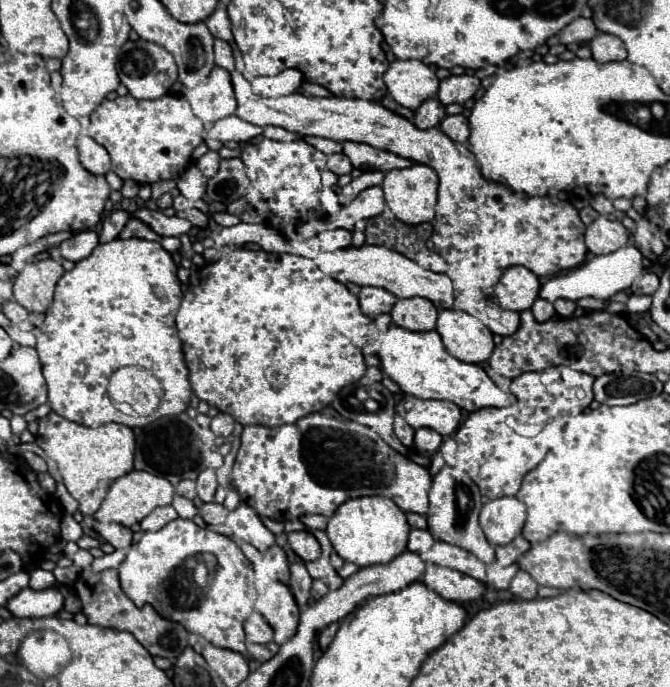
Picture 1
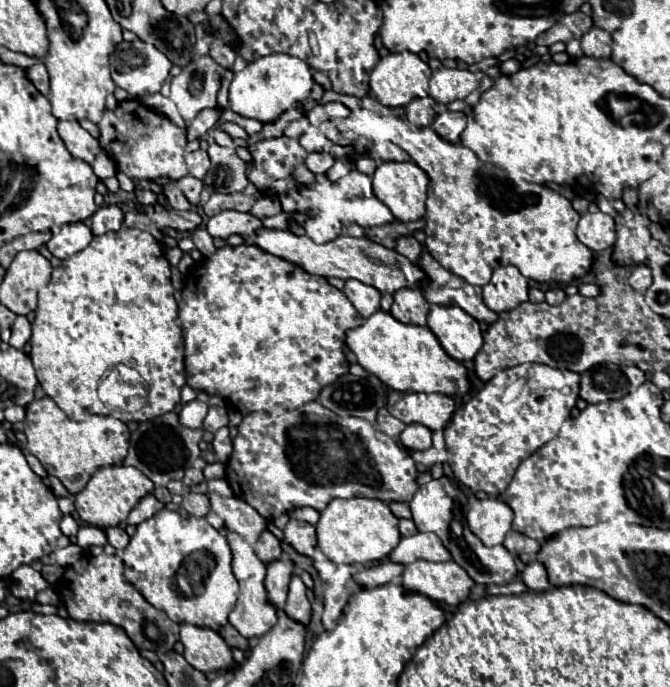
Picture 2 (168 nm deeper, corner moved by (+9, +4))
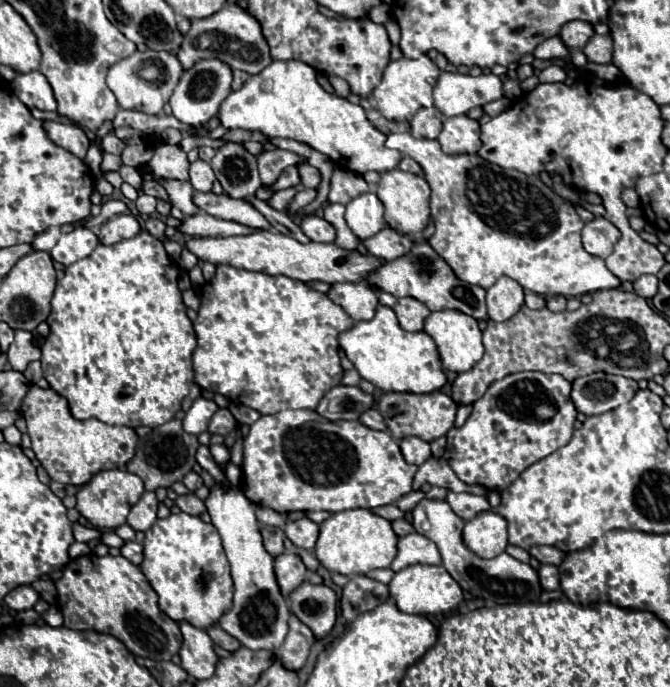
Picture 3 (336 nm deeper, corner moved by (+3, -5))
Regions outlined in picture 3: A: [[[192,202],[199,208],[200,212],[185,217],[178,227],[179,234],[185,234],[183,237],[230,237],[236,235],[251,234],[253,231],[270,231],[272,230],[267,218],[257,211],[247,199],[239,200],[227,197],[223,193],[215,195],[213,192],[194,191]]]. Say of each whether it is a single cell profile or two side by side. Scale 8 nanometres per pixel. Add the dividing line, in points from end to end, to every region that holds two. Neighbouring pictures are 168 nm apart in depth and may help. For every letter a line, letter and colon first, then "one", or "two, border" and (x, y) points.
A: two, border (200, 211), (221, 219), (238, 221), (254, 230)

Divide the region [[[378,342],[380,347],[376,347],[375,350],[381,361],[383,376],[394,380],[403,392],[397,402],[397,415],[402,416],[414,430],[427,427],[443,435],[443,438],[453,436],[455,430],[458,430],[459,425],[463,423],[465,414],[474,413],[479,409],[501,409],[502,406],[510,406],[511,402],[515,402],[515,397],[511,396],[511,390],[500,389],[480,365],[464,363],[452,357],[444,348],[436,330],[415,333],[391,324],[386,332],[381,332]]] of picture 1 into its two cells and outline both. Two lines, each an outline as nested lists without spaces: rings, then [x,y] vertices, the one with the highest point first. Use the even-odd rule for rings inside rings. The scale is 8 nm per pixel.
[[[391,324],[386,332],[381,332],[376,347],[383,376],[390,377],[402,389],[403,394],[413,395],[424,400],[452,401],[465,414],[479,409],[501,409],[515,402],[510,391],[500,389],[480,365],[458,361],[446,351],[436,330],[415,333]]]
[[[403,394],[397,402],[397,415],[402,416],[414,430],[427,427],[445,438],[455,434],[465,413],[452,401],[424,400]]]

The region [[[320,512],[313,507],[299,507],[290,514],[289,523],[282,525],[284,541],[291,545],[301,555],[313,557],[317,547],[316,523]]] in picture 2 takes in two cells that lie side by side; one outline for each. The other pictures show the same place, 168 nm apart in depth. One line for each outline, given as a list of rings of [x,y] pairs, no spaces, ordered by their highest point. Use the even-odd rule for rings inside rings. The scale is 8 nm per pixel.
[[[299,507],[290,514],[290,517],[300,519],[300,521],[305,521],[305,523],[309,523],[309,525],[316,525],[319,516],[320,512],[313,509],[313,507]]]
[[[289,517],[289,523],[282,525],[284,541],[291,545],[301,555],[313,557],[317,547],[316,529],[314,525],[309,525],[300,519]]]

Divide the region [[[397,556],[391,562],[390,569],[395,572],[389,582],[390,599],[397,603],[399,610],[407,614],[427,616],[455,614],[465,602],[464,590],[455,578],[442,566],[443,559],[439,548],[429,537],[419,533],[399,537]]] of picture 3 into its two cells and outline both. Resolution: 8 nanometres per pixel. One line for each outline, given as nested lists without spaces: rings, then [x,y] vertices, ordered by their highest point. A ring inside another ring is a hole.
[[[419,533],[399,537],[397,556],[391,562],[390,569],[397,573],[414,564],[442,565],[439,548],[429,537]]]
[[[414,564],[395,573],[392,579],[388,585],[390,599],[397,603],[399,610],[407,614],[449,616],[459,612],[459,604],[462,607],[465,602],[461,585],[442,565]]]

